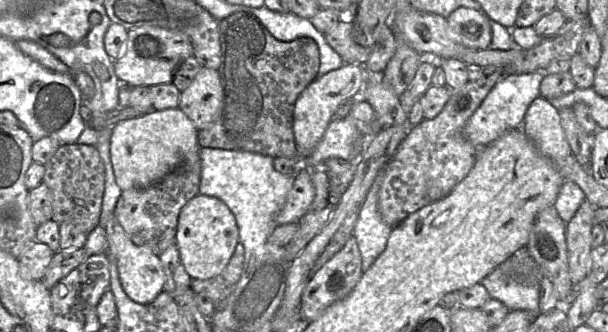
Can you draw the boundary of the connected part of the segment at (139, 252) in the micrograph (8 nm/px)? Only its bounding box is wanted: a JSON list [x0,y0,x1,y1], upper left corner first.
[106,215,166,304]

